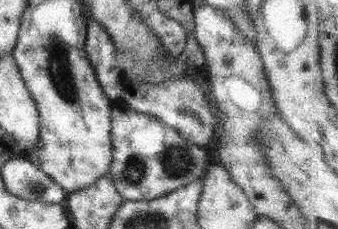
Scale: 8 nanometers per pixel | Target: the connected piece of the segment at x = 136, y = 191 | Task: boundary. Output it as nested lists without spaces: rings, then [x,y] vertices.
[[[121,99],[113,103],[111,123],[113,161],[109,176],[126,200],[152,200],[204,177],[210,163],[208,150],[185,141],[173,127],[157,117],[138,113]]]

